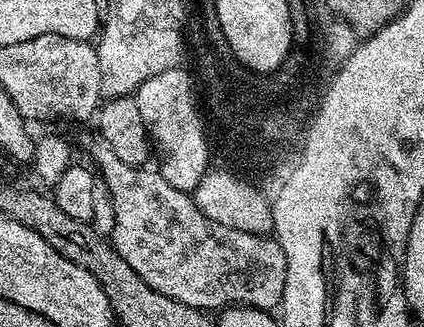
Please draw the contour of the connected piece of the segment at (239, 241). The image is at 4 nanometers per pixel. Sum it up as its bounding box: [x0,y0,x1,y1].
[112,160,286,310]

